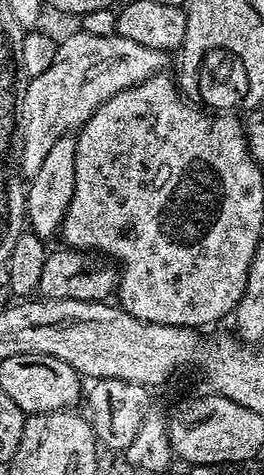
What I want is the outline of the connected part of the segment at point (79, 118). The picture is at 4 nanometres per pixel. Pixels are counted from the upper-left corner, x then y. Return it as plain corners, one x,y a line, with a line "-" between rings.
75,30
70,37
59,43
56,50
56,58
44,74
29,77
24,91
20,96
20,136
22,132
22,172
23,177
29,178
40,170
44,157
48,150
52,150
52,142
56,138
67,135
71,130
77,130
92,118
92,114
101,104
108,102
120,90
128,90
134,84
144,82
150,76
157,76
163,71
162,68
168,60
167,53
154,50
148,46
140,46
140,42
131,42
117,34
113,36
101,36
100,34
88,34
81,30

